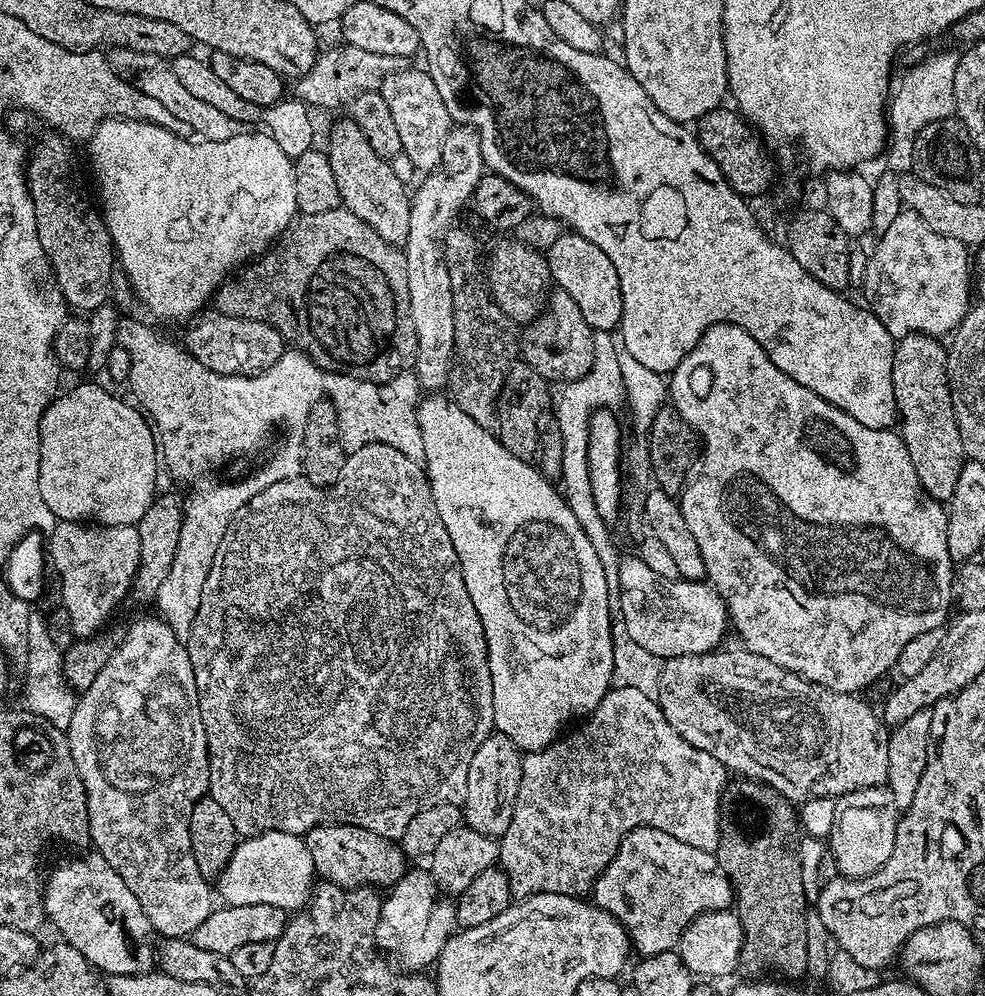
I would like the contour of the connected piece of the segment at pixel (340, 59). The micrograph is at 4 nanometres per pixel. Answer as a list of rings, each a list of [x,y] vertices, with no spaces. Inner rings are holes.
[[[349,44],[339,47],[332,48],[329,52],[321,51],[307,75],[297,79],[295,93],[311,107],[334,108],[342,104],[349,105],[358,94],[377,91],[382,81],[399,69],[399,61],[393,57],[373,54],[370,50],[358,50],[358,46]]]

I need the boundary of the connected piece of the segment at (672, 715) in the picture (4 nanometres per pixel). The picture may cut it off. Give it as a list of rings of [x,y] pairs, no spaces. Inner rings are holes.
[[[713,650],[702,654],[690,654],[689,656],[669,656],[663,661],[660,669],[660,690],[658,703],[662,714],[666,714],[666,722],[690,742],[698,750],[706,750],[714,758],[718,758],[720,765],[729,773],[737,777],[747,778],[753,782],[767,784],[769,788],[785,796],[793,802],[812,800],[815,796],[830,796],[833,798],[846,795],[850,791],[858,791],[863,788],[878,788],[888,783],[888,738],[889,729],[885,721],[864,700],[859,700],[859,695],[851,692],[835,692],[824,688],[820,684],[812,684],[803,680],[798,674],[778,666],[778,662],[770,662],[770,658],[762,658],[758,654],[747,650],[740,652],[724,652],[725,650]]]

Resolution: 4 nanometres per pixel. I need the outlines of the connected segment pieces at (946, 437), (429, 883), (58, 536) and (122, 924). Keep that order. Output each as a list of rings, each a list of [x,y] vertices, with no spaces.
[[[913,334],[899,337],[894,354],[892,377],[894,378],[898,431],[906,442],[906,450],[910,450],[910,462],[914,462],[914,470],[918,474],[920,487],[933,501],[946,502],[954,494],[954,486],[958,482],[958,474],[966,457],[952,405],[952,387],[948,384],[948,348],[940,344],[943,343],[934,336]]]
[[[408,870],[398,883],[387,889],[380,906],[376,943],[386,952],[388,948],[387,955],[397,956],[400,959],[399,967],[412,974],[431,969],[442,954],[442,946],[446,946],[446,942],[458,928],[455,903],[448,898],[436,900],[436,891],[437,886],[431,871]]]
[[[57,520],[46,536],[46,555],[60,575],[64,609],[70,614],[77,638],[92,638],[129,595],[140,561],[138,530],[131,524],[105,524]]]
[[[92,850],[85,860],[64,860],[52,873],[47,873],[44,880],[44,914],[47,923],[53,924],[60,931],[59,939],[63,943],[74,946],[74,950],[78,950],[78,954],[82,954],[88,959],[88,963],[92,965],[99,973],[109,974],[113,976],[140,976],[143,972],[153,971],[156,964],[156,950],[153,944],[152,936],[154,937],[154,929],[152,924],[146,918],[146,914],[142,910],[142,906],[138,902],[138,898],[134,898],[134,894],[130,894],[130,886],[126,886],[126,882],[122,882],[122,874],[118,874],[114,870],[114,866],[110,866],[110,862],[106,862],[106,858],[102,858],[100,853]]]

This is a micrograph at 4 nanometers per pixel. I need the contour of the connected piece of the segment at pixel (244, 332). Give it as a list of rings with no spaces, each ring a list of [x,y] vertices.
[[[215,310],[208,311],[197,315],[187,325],[188,333],[182,339],[182,344],[191,356],[211,372],[217,372],[220,376],[257,376],[283,358],[286,341],[279,330],[265,320],[234,318]]]

